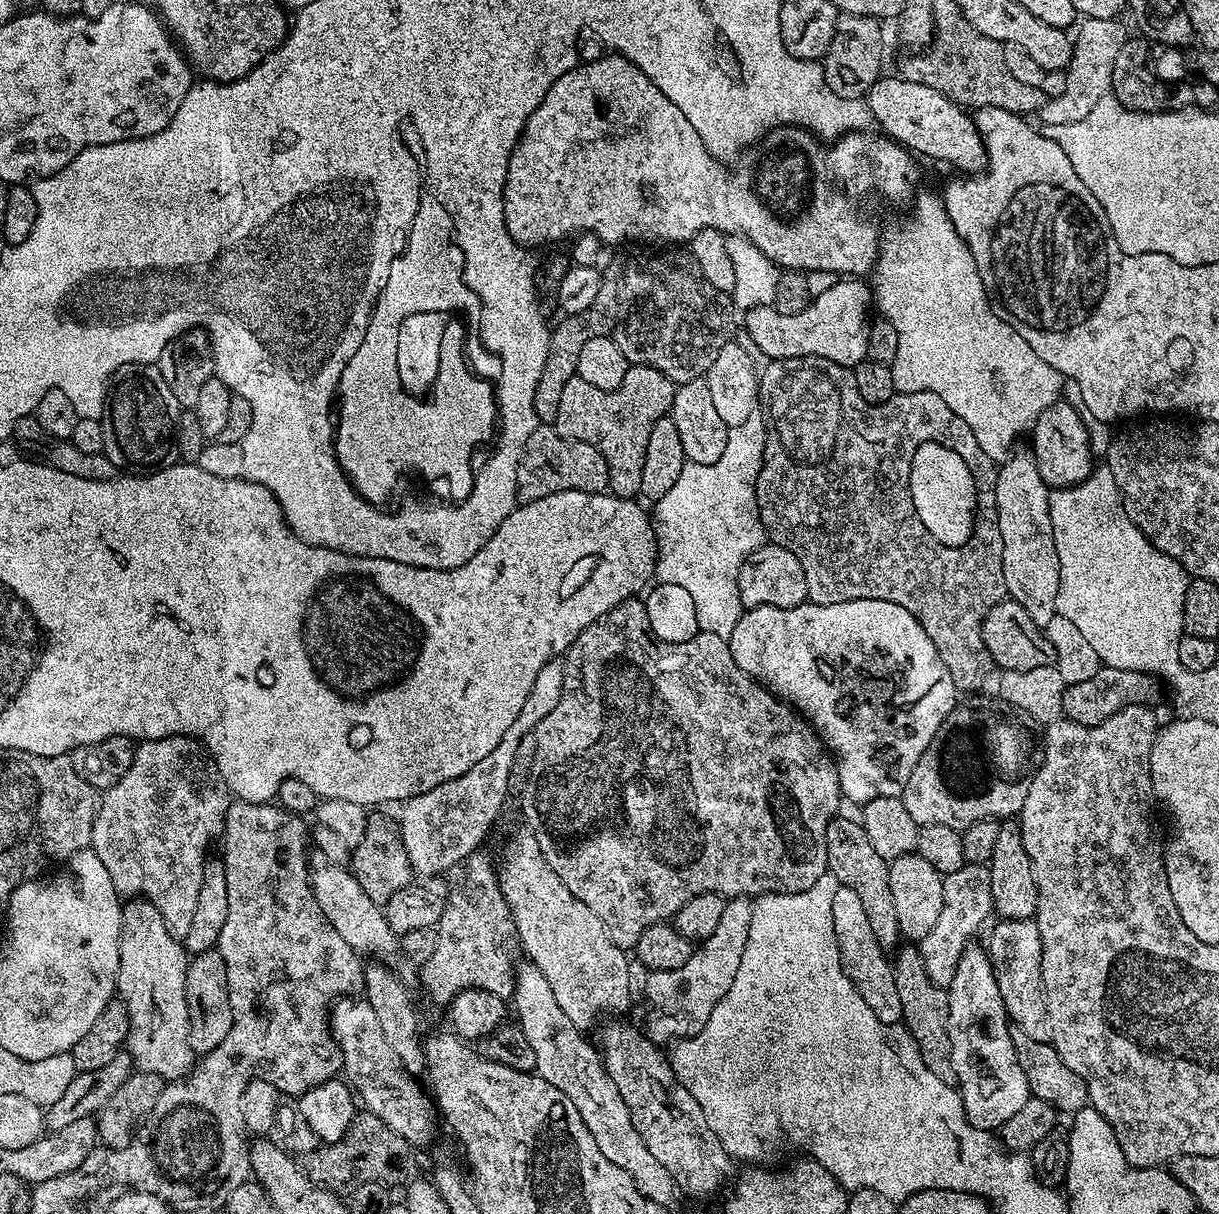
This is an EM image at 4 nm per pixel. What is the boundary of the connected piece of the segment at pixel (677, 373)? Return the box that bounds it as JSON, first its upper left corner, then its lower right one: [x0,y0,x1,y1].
[534,251,734,425]

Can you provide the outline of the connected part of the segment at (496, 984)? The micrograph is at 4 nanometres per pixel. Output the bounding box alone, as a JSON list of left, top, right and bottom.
[418,850,518,1006]

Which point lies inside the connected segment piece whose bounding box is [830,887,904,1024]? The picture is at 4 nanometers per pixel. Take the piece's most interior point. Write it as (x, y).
(869, 966)

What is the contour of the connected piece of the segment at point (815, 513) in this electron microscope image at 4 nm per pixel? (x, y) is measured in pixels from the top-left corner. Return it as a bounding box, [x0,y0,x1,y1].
[756,356,1008,693]

